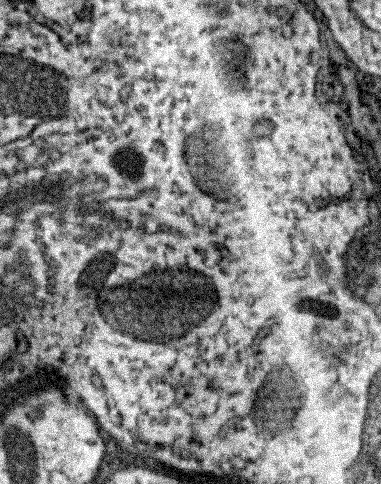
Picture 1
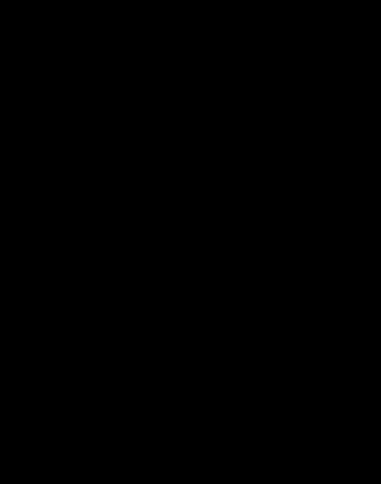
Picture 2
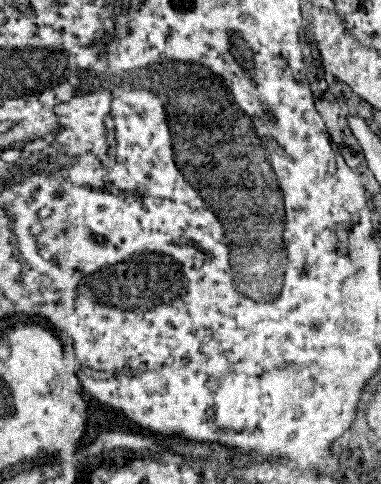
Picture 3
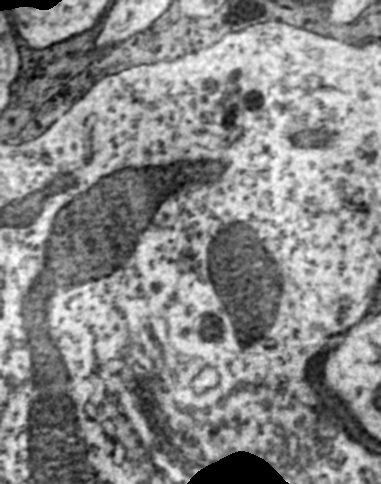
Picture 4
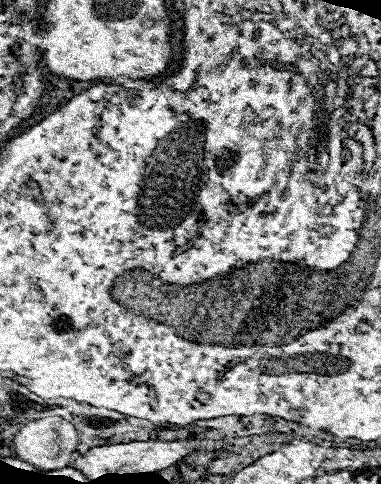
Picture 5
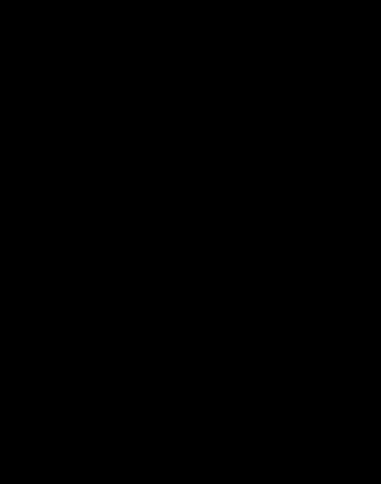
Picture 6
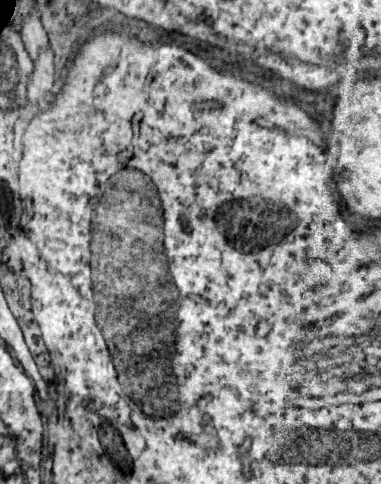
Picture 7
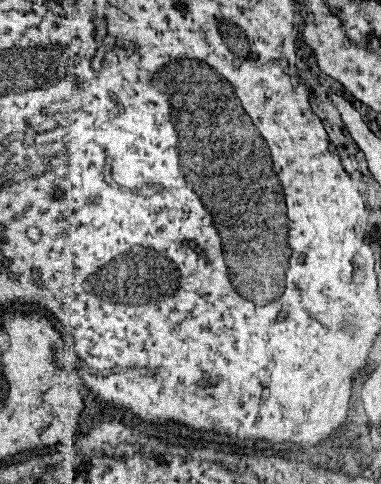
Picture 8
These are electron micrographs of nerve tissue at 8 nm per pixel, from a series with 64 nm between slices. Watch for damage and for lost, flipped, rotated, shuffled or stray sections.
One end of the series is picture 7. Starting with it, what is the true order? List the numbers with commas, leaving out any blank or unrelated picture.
7, 8, 3, 5, 4, 1

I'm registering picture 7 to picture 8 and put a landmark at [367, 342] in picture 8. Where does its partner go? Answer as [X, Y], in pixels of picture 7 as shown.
[36, 110]

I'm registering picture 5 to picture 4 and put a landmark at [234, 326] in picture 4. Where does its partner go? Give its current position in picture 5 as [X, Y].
[201, 147]

